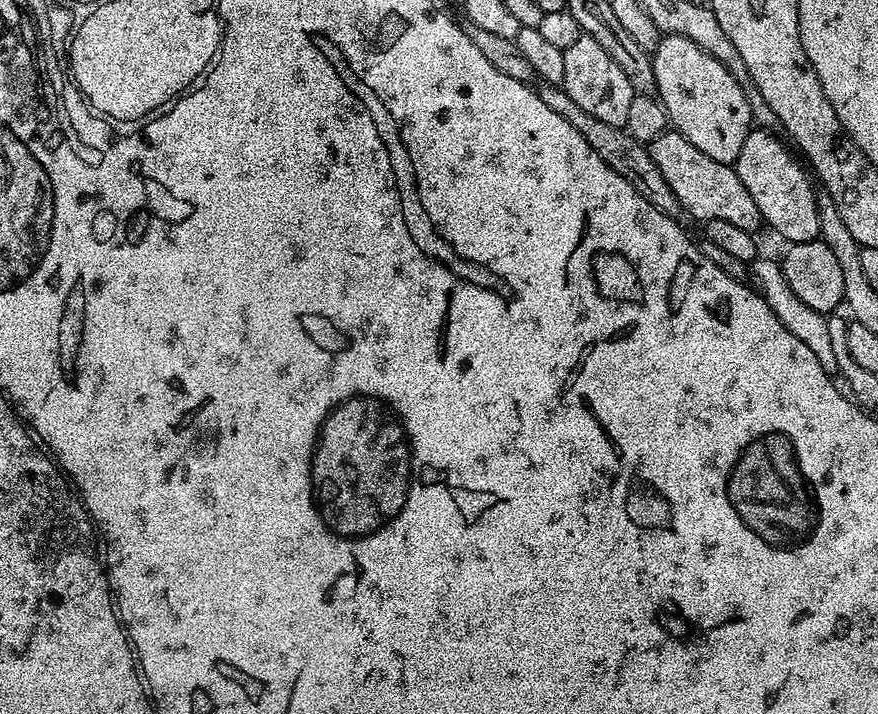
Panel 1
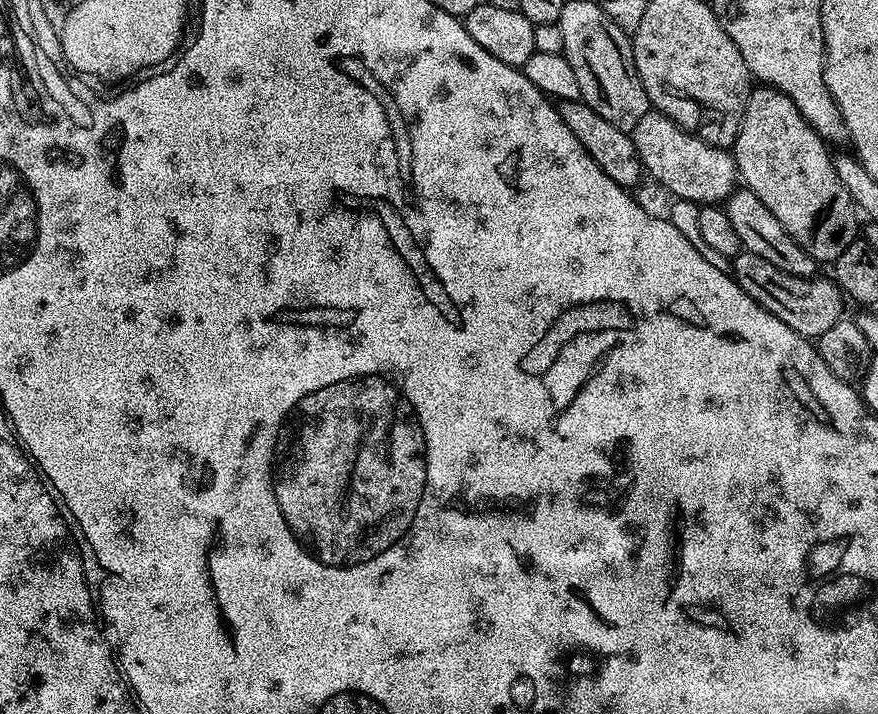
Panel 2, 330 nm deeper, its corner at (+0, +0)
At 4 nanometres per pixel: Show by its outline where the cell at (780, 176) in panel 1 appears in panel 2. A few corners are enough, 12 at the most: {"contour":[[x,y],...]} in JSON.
{"contour":[[756,86],[739,179],[824,266],[858,239],[829,145]]}

